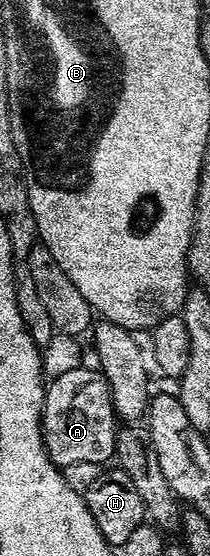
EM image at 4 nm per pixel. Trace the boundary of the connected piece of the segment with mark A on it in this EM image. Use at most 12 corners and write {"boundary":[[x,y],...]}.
{"boundary":[[79,366],[46,389],[42,437],[59,466],[115,455],[101,371]]}

